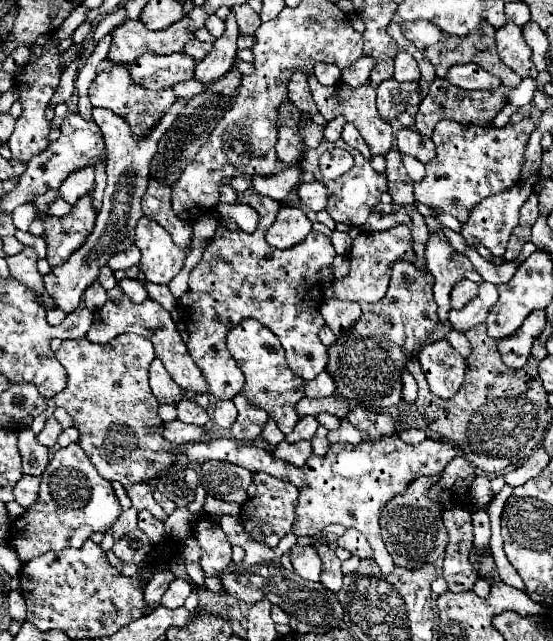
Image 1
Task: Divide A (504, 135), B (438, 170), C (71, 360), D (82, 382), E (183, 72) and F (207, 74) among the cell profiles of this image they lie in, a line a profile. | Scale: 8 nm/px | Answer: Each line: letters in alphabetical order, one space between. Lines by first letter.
A B
C D
E
F

